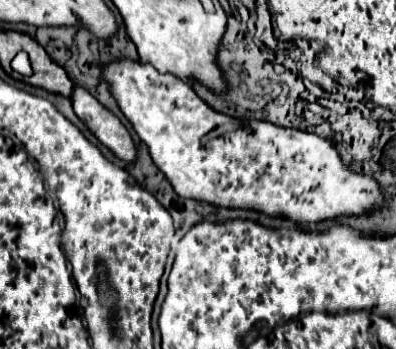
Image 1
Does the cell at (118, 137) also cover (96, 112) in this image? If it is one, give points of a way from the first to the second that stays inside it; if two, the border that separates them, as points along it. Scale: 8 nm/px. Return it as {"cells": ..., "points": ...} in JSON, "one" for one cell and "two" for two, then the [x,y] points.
{"cells":"one","points":[[104,128]]}

